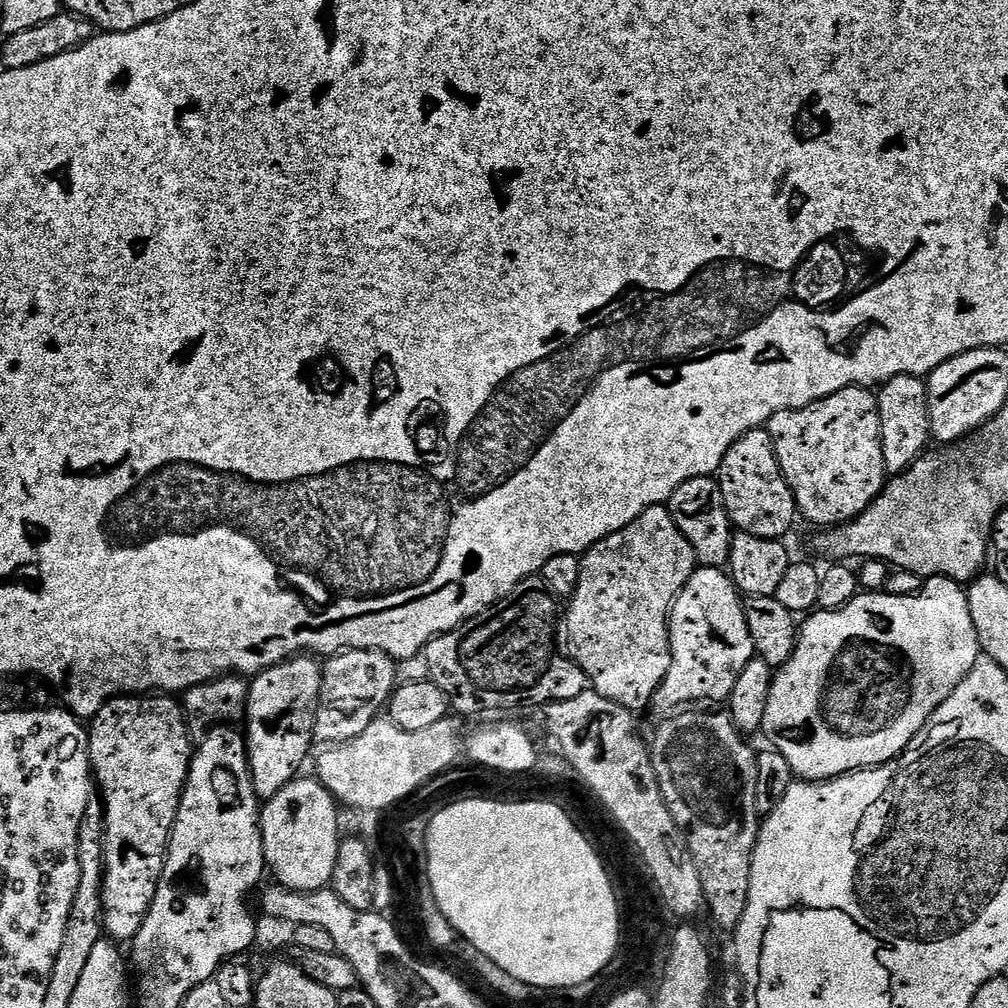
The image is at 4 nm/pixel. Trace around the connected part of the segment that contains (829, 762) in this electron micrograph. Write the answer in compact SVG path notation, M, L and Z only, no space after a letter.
M945 576L927 577L921 591L913 596L891 596L884 590L865 591L855 595L842 608L832 611L816 610L805 620L808 621L799 625L796 649L792 651L791 658L772 677L770 702L766 702L766 718L762 729L763 735L768 735L767 743L778 749L782 758L786 758L793 777L804 782L833 780L835 776L846 776L895 760L924 728L924 723L936 713L936 708L942 706L942 702L946 702L953 690L968 677L970 670L982 656L980 639L976 633L974 618L970 614L968 593L957 581L947 580Z

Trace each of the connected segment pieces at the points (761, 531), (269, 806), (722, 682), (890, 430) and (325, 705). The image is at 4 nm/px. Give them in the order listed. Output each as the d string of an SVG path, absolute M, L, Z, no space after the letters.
M758 427L738 438L734 446L730 446L730 450L724 455L718 479L728 516L739 531L749 532L767 540L787 537L792 523L798 520L798 509L792 487L782 474L767 430Z
M311 779L290 781L266 801L260 813L267 871L276 875L275 883L279 887L295 892L317 892L319 888L331 885L342 839L341 809L336 797L324 789L319 779Z
M697 567L672 603L668 632L672 638L672 665L655 698L657 705L672 708L668 710L695 705L695 700L727 701L738 674L756 656L742 593L722 568Z
M895 376L879 385L876 401L880 414L880 437L885 473L905 472L930 448L932 427L928 409L928 385L918 376Z
M353 648L345 650L329 659L323 665L322 690L316 706L316 731L314 733L321 745L335 746L344 744L348 740L358 738L366 726L370 726L385 711L386 705L392 698L398 685L396 683L397 661L373 648Z

